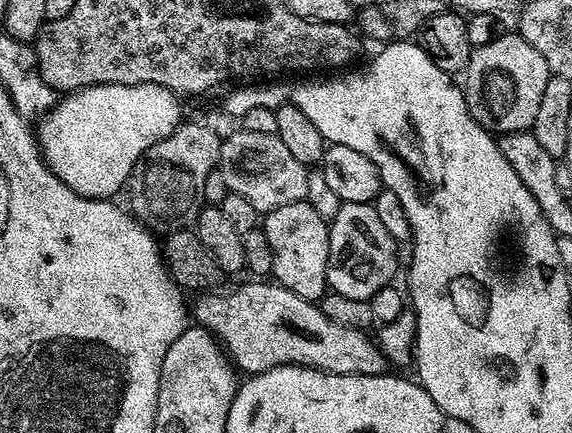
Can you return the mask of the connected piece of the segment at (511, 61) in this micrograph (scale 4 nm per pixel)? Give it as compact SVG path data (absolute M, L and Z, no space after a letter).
M519 33L512 35L497 34L494 41L481 47L472 48L472 58L468 60L466 76L468 80L462 83L465 99L468 100L472 117L489 133L507 133L510 131L529 130L538 117L538 105L542 101L542 92L546 90L550 72L542 53L534 49Z

